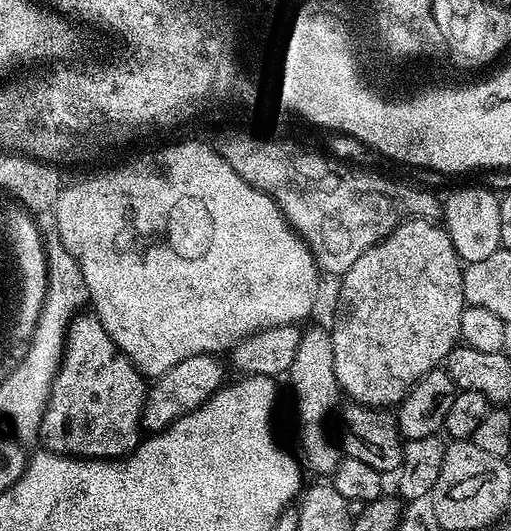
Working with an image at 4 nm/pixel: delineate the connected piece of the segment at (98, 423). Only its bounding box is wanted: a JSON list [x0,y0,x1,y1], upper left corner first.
[39,313,149,459]

